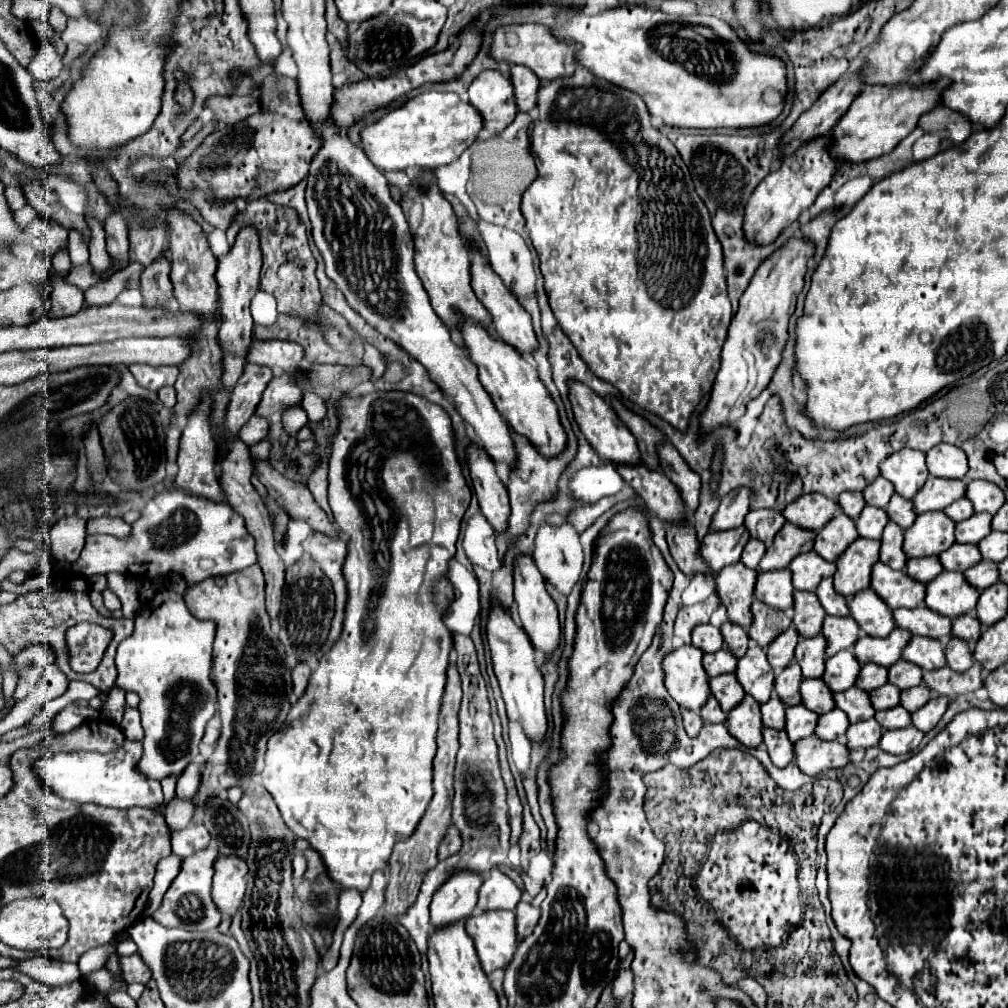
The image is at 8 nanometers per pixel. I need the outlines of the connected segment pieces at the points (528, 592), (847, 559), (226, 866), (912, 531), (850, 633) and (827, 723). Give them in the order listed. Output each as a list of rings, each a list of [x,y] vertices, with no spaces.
[[[520,554],[514,560],[514,602],[518,608],[518,616],[522,622],[522,628],[530,636],[536,650],[550,654],[558,646],[560,640],[560,622],[558,622],[558,610],[552,596],[546,592],[544,576],[540,574],[534,558],[530,554]]]
[[[856,538],[836,560],[834,588],[838,594],[850,598],[870,586],[870,570],[878,560],[880,542]]]
[[[220,856],[214,866],[212,900],[224,916],[234,916],[246,890],[248,866],[238,856]]]
[[[924,512],[914,526],[904,532],[904,552],[908,558],[936,556],[954,544],[954,522],[944,512]]]
[[[826,616],[822,624],[822,636],[826,638],[826,656],[834,656],[840,650],[852,648],[854,642],[858,640],[860,628],[858,624],[846,616],[846,618],[836,618],[836,616]]]
[[[834,708],[828,714],[818,718],[818,726],[816,726],[814,734],[824,740],[836,740],[846,734],[848,726],[850,726],[850,722],[848,722],[846,714],[840,708]]]

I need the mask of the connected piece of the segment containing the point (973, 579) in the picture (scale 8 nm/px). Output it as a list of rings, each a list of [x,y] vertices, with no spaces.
[[[980,560],[976,566],[968,568],[964,572],[964,578],[968,580],[970,586],[974,586],[976,590],[984,590],[988,586],[992,586],[996,580],[998,580],[998,570],[996,570],[996,564],[988,562],[988,560]]]

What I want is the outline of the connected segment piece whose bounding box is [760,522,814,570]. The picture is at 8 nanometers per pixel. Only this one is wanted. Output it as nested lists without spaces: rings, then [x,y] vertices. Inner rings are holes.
[[[786,522],[774,536],[772,544],[766,548],[766,554],[760,560],[760,570],[786,568],[798,554],[810,552],[812,544],[814,544],[814,532]]]

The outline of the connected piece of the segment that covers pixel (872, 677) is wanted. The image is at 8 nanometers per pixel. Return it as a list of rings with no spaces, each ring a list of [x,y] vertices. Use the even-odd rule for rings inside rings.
[[[864,664],[858,678],[856,678],[856,688],[860,690],[876,690],[878,686],[884,686],[888,682],[888,670],[884,666],[876,666],[876,664]]]

